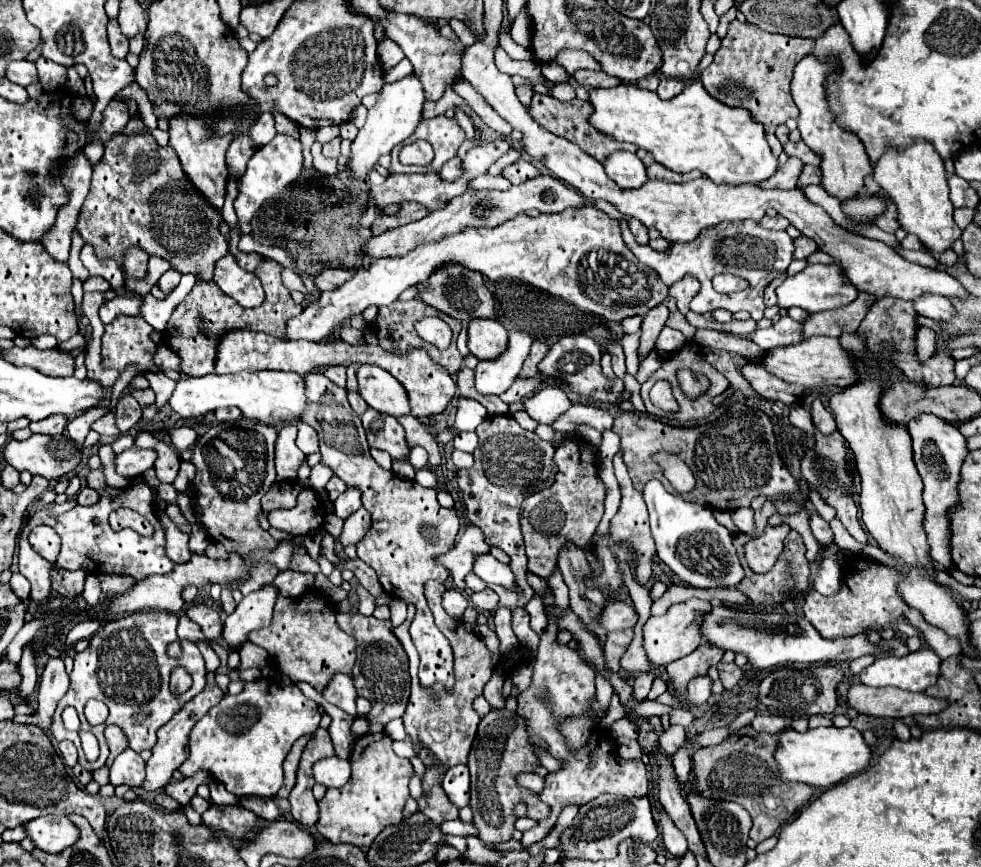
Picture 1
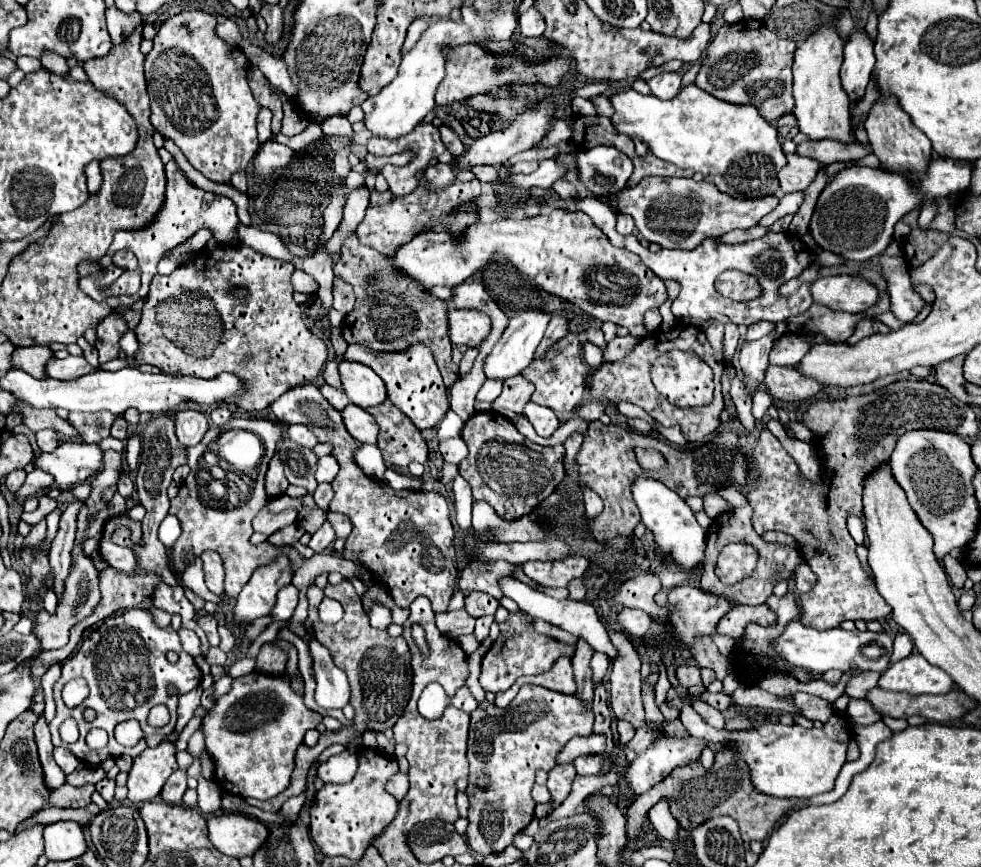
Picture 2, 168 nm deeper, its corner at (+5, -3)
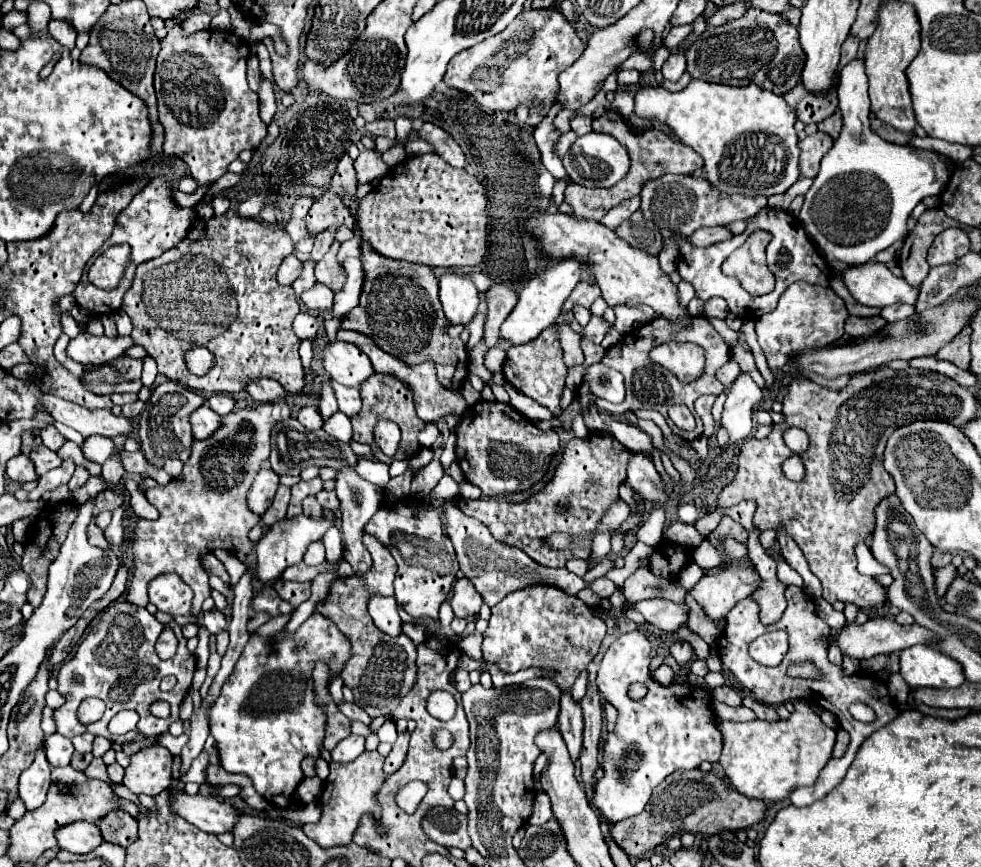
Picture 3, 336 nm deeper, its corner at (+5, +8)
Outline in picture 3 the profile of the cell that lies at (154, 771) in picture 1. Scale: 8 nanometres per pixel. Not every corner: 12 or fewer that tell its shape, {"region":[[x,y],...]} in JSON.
{"region":[[155,743],[131,757],[123,785],[157,795],[171,785],[173,755]]}

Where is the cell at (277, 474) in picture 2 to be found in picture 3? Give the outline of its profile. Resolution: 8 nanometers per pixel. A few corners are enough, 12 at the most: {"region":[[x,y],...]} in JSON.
{"region":[[261,469],[247,495],[249,509],[263,515],[279,475]]}

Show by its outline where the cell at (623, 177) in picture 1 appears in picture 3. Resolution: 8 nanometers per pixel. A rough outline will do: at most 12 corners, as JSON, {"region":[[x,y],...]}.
{"region":[[611,135],[577,137],[563,165],[573,183],[613,187],[629,171]]}

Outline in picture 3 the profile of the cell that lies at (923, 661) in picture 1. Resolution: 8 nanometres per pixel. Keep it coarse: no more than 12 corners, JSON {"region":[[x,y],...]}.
{"region":[[927,645],[903,649],[909,687],[949,689],[965,681],[957,661]]}

